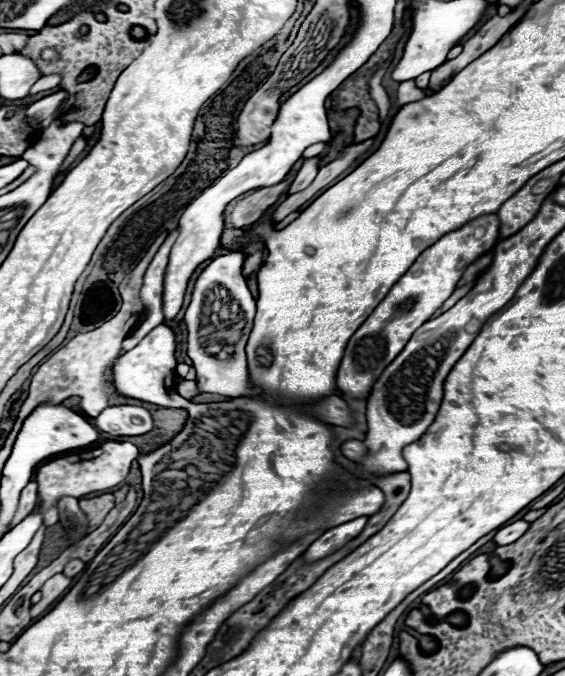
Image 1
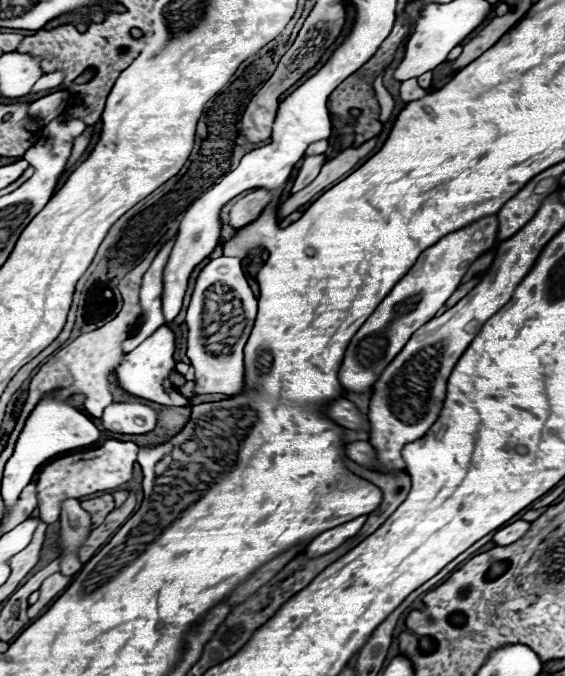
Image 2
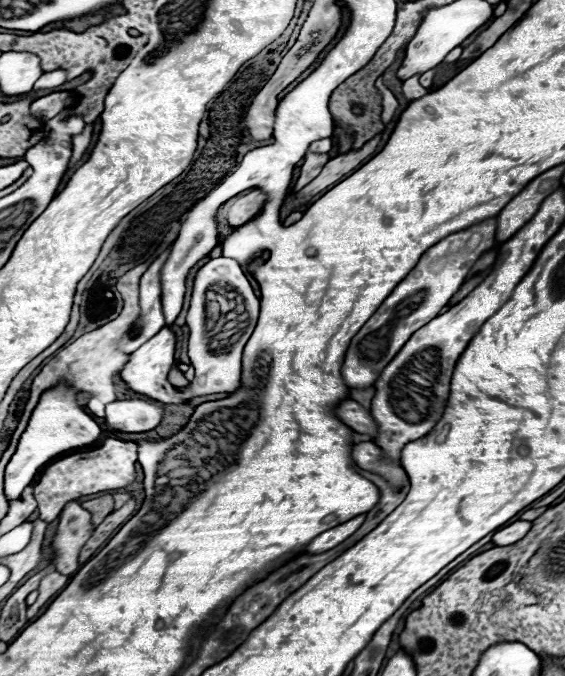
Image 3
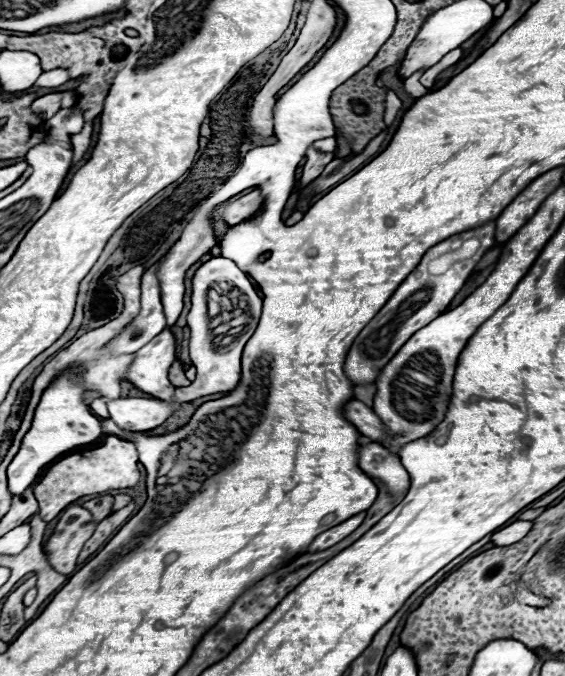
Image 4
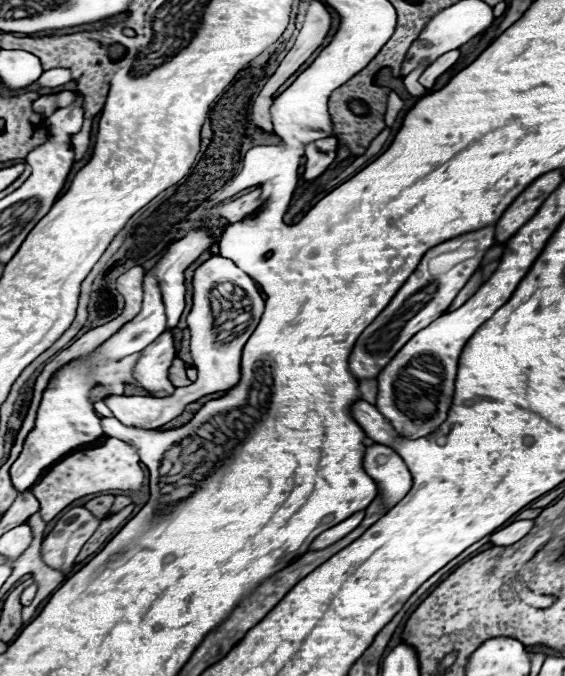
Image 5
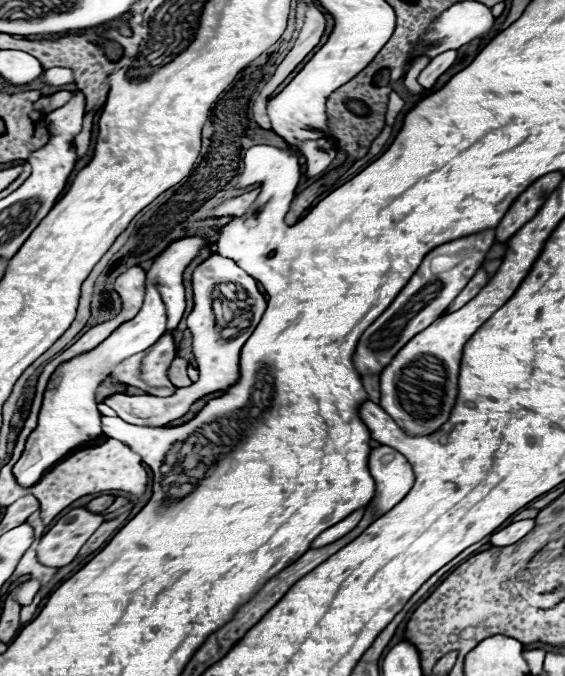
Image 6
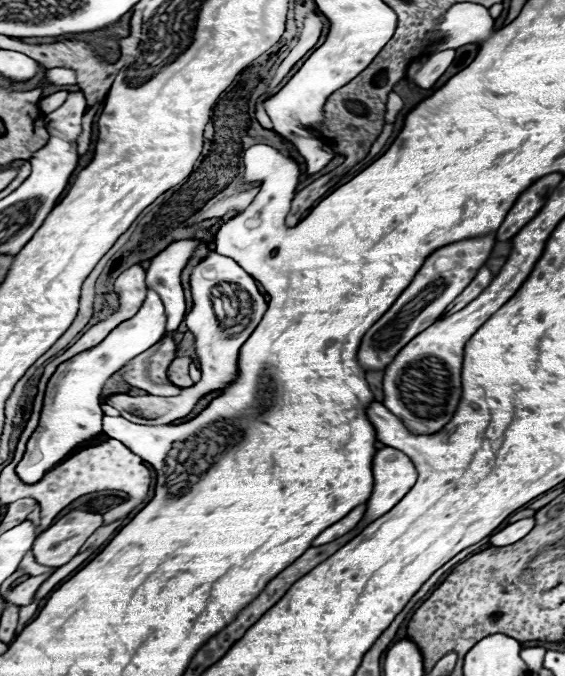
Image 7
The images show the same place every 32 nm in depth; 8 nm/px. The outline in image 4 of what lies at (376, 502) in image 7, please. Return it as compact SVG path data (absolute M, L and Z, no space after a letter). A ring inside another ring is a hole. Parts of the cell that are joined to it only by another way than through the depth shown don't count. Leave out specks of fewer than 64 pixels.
M378 442L360 446L360 468L364 468L370 476L380 478L392 496L402 496L410 488L410 476L400 458L392 456Z

